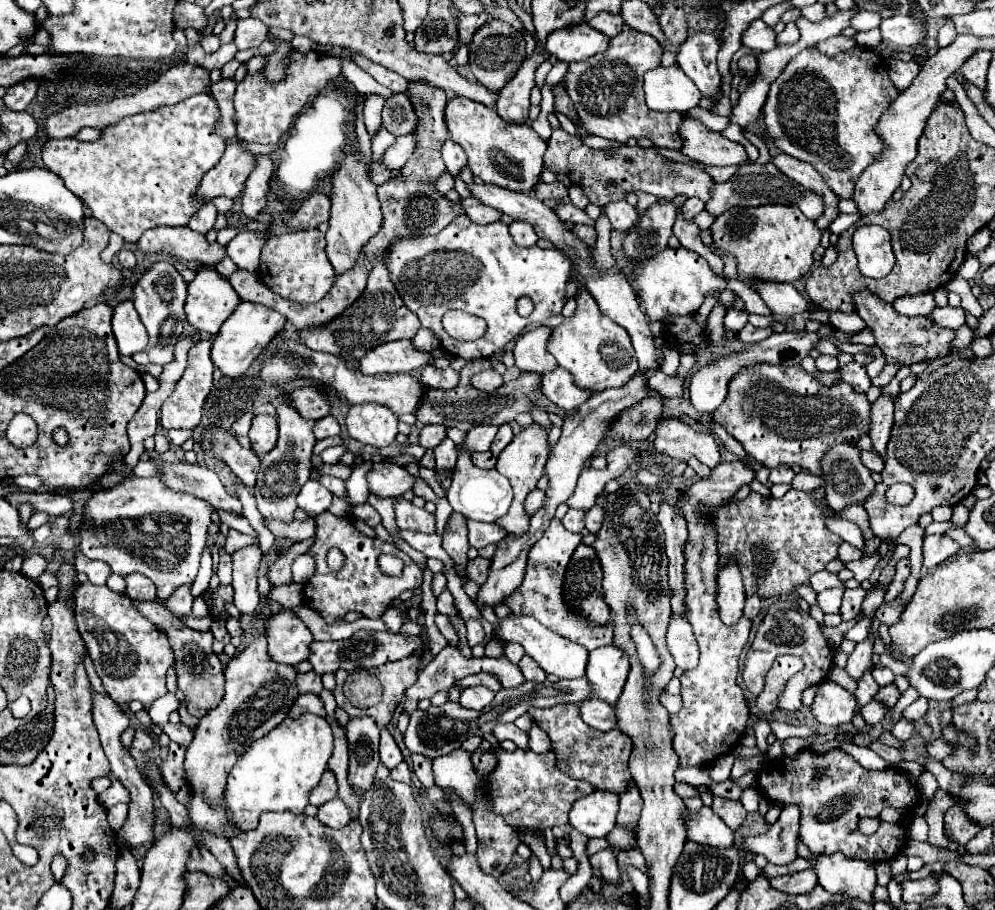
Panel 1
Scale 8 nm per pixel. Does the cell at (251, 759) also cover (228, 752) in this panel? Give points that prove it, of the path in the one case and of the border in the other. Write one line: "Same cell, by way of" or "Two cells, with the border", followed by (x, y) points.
Two cells, with the border (230, 773), (235, 763), (237, 763), (237, 759), (240, 759), (240, 756), (247, 750), (247, 747), (250, 747), (251, 743), (254, 743), (256, 740)

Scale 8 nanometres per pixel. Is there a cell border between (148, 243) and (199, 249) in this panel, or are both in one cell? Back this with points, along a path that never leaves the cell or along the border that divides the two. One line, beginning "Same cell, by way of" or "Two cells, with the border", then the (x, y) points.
Same cell, by way of (174, 241)

